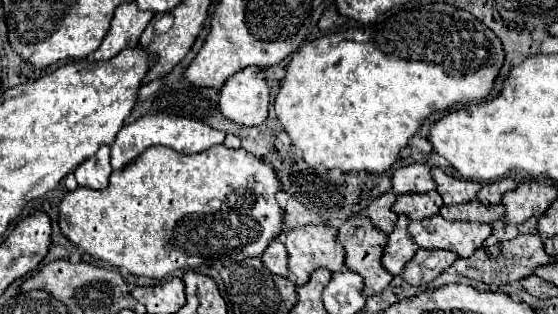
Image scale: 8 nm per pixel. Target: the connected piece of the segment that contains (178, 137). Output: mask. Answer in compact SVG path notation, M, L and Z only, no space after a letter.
M166 113L144 115L138 121L124 125L122 131L116 135L116 141L110 145L112 147L112 169L120 169L120 167L132 163L144 149L148 149L152 145L166 145L178 153L200 153L200 151L206 151L214 145L224 143L224 137L226 137L226 133L216 131L198 119L166 115Z

